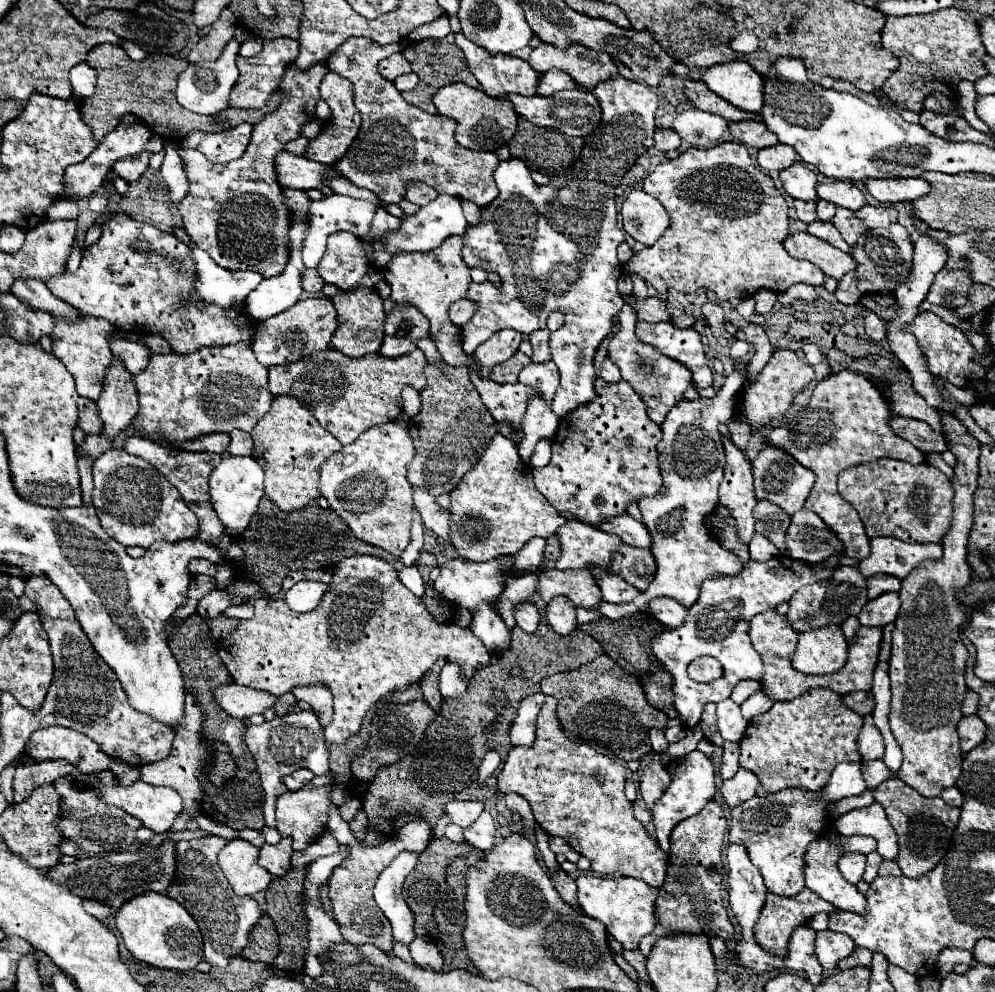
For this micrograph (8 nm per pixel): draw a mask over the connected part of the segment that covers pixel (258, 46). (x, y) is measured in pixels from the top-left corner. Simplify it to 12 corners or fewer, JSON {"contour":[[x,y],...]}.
{"contour":[[250,37],[240,47],[242,57],[254,57],[262,51],[262,39]]}

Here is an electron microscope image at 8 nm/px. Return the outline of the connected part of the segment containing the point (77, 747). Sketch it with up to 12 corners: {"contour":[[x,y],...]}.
{"contour":[[64,727],[34,731],[24,753],[66,759],[82,773],[110,765],[92,739]]}

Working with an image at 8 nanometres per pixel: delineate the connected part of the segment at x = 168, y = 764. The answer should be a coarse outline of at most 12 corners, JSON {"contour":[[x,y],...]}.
{"contour":[[186,695],[184,719],[166,759],[142,767],[142,781],[164,783],[184,799],[172,831],[198,817],[204,767],[202,713]]}

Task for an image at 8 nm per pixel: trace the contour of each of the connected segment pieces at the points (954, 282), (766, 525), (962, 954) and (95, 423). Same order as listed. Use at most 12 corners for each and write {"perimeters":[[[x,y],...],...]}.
{"perimeters":[[[942,269],[926,301],[946,309],[966,305],[966,269]],[[774,503],[754,507],[756,533],[786,553],[790,515]],[[944,949],[938,961],[938,975],[952,971],[956,963],[970,965],[972,951]],[[78,399],[78,427],[86,435],[102,433],[96,403]]]}

